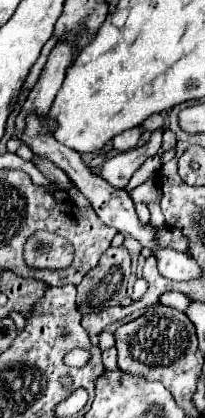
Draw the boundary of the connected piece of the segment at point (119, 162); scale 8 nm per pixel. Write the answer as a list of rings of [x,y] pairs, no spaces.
[[[156,128],[150,136],[150,140],[142,146],[142,148],[132,148],[124,154],[116,154],[112,158],[108,158],[102,168],[98,170],[98,174],[108,180],[114,188],[126,188],[126,184],[130,182],[132,174],[142,166],[142,162],[150,156],[154,156],[160,146],[162,146],[162,132],[164,128]]]

